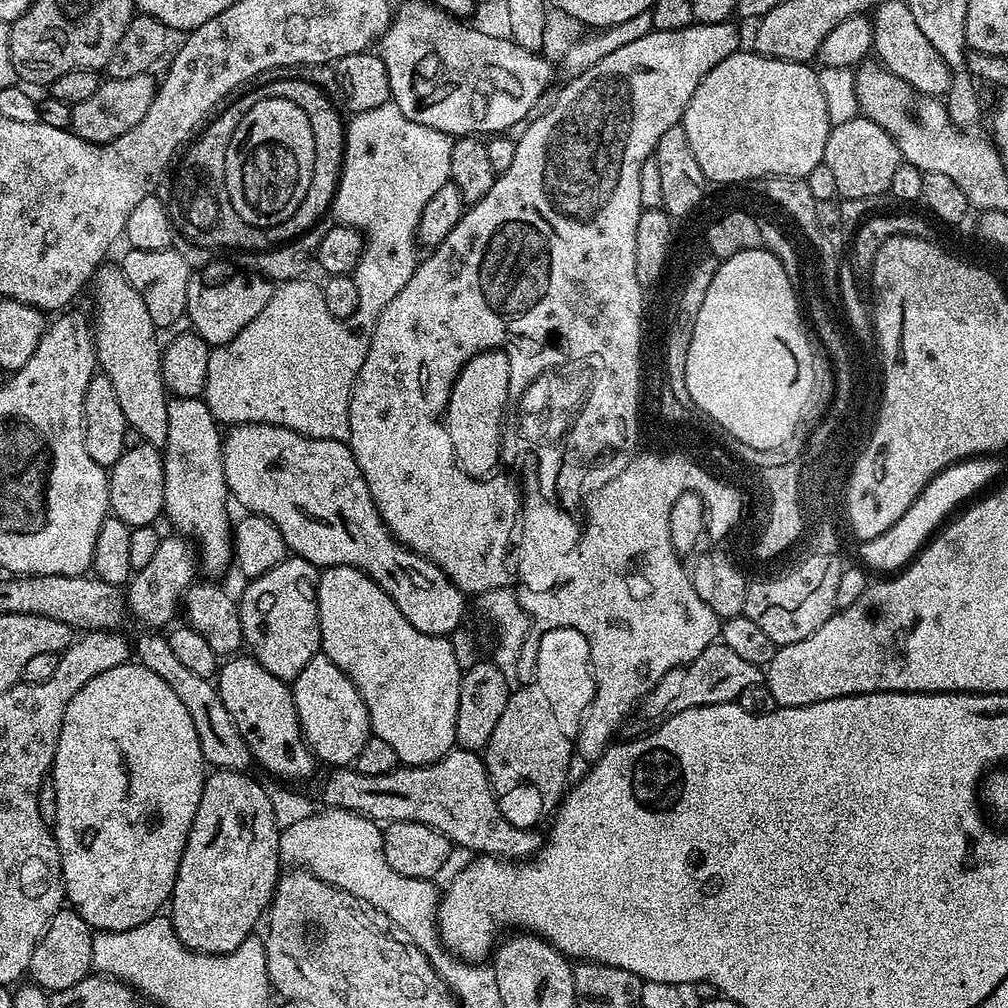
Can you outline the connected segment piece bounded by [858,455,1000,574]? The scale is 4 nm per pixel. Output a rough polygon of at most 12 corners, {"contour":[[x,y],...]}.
{"contour":[[991,455],[951,464],[859,563],[895,574],[999,474]]}

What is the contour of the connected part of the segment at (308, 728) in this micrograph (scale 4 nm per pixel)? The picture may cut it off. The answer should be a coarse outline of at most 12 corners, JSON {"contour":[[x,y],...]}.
{"contour":[[330,658],[291,681],[317,761],[348,766],[370,735],[368,711]]}

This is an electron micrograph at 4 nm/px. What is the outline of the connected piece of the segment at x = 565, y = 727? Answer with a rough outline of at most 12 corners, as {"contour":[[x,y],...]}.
{"contour":[[539,635],[534,683],[574,740],[596,693],[584,636]]}

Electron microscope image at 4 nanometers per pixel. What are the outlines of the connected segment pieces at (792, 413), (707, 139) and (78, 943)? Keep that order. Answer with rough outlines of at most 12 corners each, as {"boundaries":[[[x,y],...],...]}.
{"boundaries":[[[742,250],[696,309],[686,390],[773,450],[811,389],[774,254]],[[735,52],[682,123],[717,180],[806,178],[830,127],[817,69]],[[61,906],[27,975],[51,994],[93,971],[94,929]]]}

